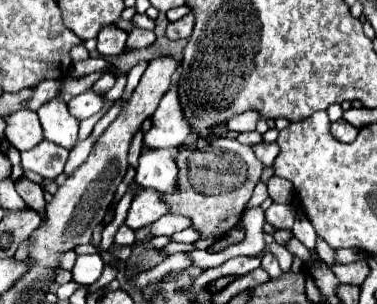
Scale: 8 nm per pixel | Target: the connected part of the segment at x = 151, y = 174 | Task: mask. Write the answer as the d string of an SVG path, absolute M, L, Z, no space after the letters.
M177 149L141 151L134 180L143 187L151 187L161 193L171 193L177 185L175 155L177 155Z

